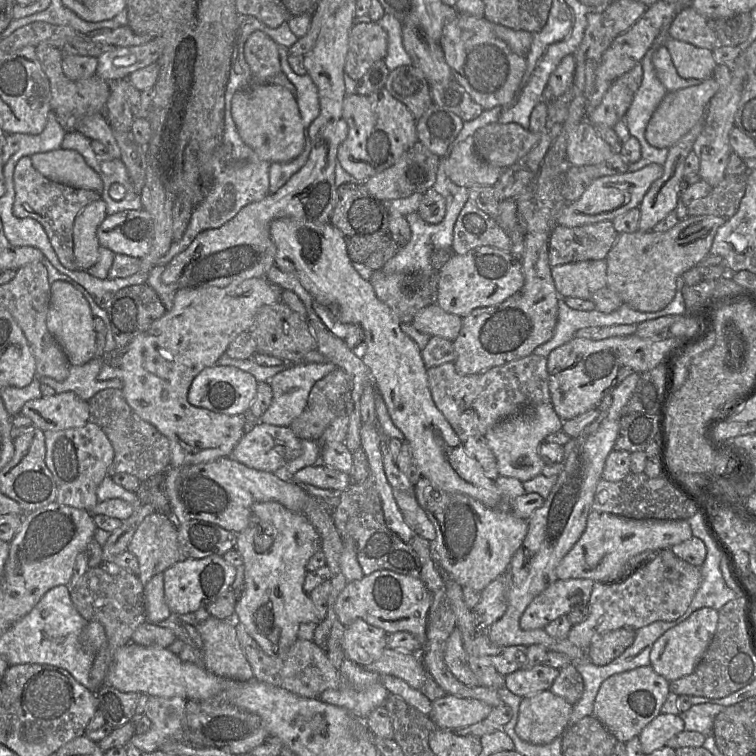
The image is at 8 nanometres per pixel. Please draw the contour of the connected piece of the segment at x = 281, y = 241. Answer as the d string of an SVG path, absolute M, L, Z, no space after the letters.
M280 218L271 222L270 235L276 246L275 265L282 271L293 274L299 280L313 299L314 311L329 329L331 322L327 314L332 314L333 319L342 324L356 324L361 327L363 341L355 350L360 351L373 385L383 399L392 422L409 444L414 463L422 477L429 479L436 488L466 494L488 508L506 508L515 516L525 520L528 520L536 509L543 506L545 499L535 492L525 493L505 503L504 496L495 481L486 477L481 465L466 452L464 444L432 399L427 378L428 368L424 364L422 350L402 331L401 322L393 311L377 298L370 281L363 279L354 269L347 253L343 234L338 228L330 222L318 224L298 219Z

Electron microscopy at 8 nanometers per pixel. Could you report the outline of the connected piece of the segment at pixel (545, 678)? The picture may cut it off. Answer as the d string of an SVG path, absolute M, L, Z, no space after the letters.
M538 664L532 668L522 668L504 677L504 685L513 694L521 698L549 690L559 670L544 664Z

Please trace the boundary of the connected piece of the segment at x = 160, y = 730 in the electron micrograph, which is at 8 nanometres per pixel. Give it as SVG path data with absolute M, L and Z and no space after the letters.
M148 695L144 714L150 719L151 727L145 734L134 734L127 745L152 752L167 740L182 740L187 701L182 697Z

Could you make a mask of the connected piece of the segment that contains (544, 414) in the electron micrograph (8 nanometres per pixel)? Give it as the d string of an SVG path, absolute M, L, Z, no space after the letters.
M547 403L526 408L492 426L486 432L485 439L496 457L499 474L521 482L542 474L545 464L539 455L539 446L550 433L561 431L563 422L552 404Z

